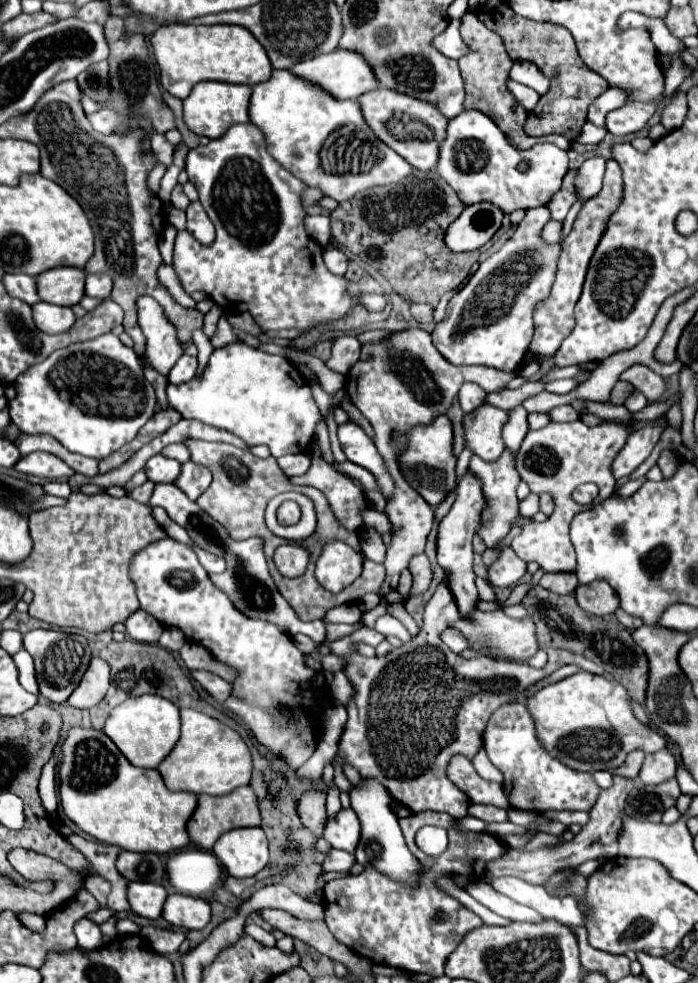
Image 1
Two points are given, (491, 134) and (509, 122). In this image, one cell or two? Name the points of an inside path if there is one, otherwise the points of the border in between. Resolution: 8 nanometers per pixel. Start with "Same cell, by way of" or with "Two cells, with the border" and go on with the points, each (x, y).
Two cells, with the border (464, 109), (473, 108), (486, 113), (495, 121), (501, 128), (501, 131), (508, 137), (508, 140), (517, 149), (527, 150), (543, 143)

